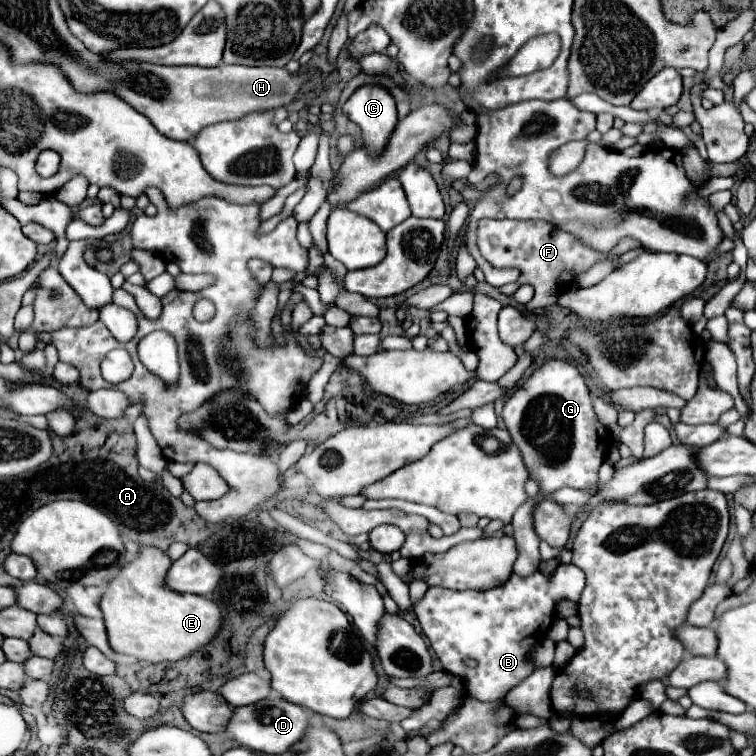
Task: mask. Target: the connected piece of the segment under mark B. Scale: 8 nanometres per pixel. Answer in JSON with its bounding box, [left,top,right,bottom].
[414,563,584,701]

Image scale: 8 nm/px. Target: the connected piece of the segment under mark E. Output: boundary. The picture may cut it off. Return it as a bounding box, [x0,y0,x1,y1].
[102,545,224,661]

